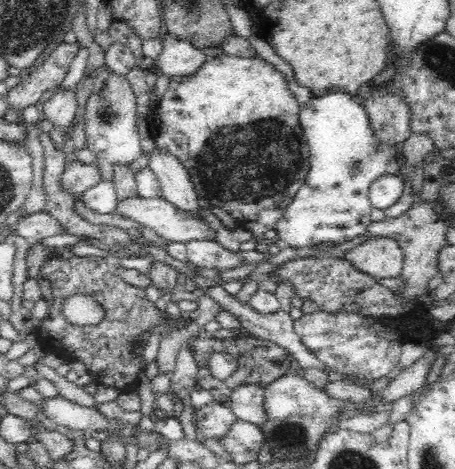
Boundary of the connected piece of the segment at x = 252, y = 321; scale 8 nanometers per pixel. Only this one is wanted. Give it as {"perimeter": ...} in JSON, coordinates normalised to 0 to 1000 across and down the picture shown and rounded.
{"perimeter":[[[473,610],[462,614],[446,614],[453,618],[453,627],[459,627],[490,655],[490,661],[501,661],[508,670],[514,670],[530,689],[530,710],[538,714],[549,714],[560,721],[578,721],[587,723],[600,733],[626,742],[626,748],[644,761],[644,768],[651,776],[655,789],[666,787],[705,787],[710,791],[730,793],[732,789],[719,783],[666,729],[657,714],[648,710],[648,701],[644,699],[646,682],[635,672],[635,665],[626,665],[624,661],[609,661],[609,665],[574,670],[571,665],[563,665],[556,661],[547,646],[530,646],[525,638],[516,631],[503,627],[503,623],[495,620],[490,610]]]}

